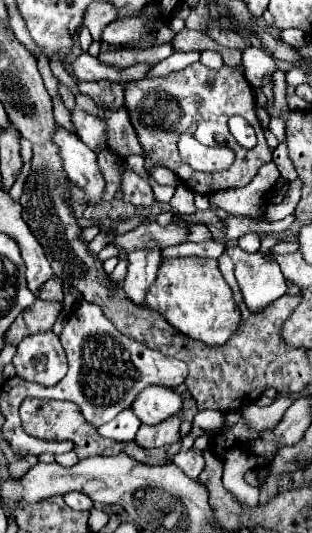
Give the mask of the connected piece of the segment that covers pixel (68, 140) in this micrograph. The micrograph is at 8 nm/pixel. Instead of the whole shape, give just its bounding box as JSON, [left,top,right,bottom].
[53,126,105,204]

